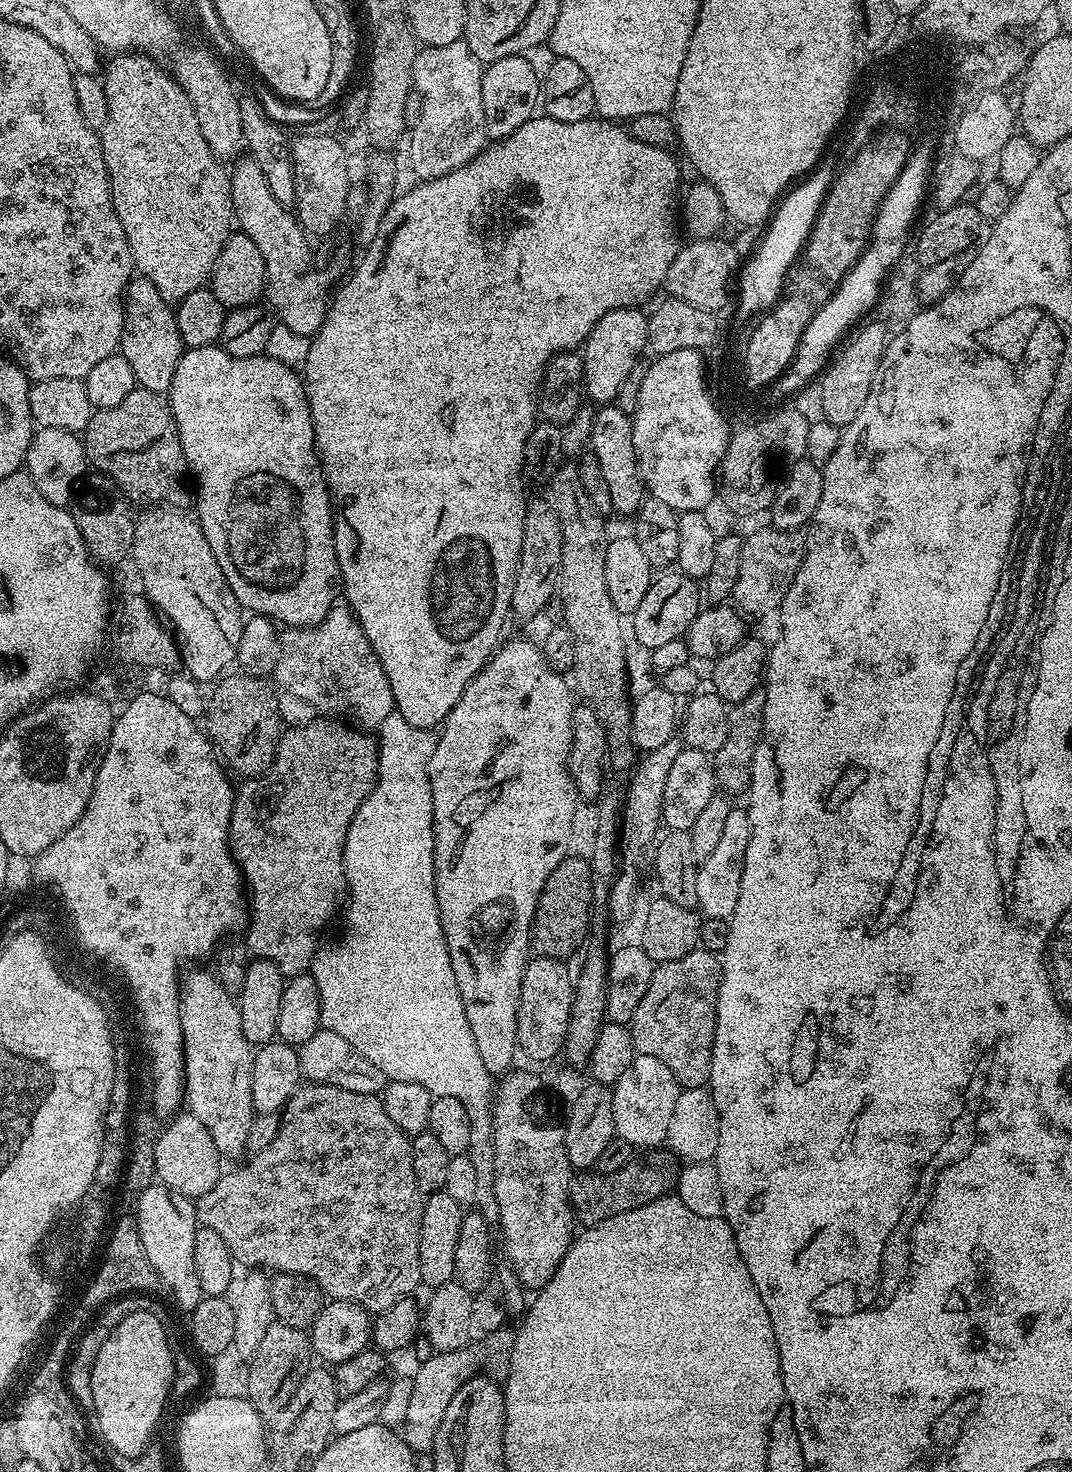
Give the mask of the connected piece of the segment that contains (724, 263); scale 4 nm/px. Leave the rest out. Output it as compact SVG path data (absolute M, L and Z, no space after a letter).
M720 239L692 240L681 247L679 254L674 258L674 262L670 262L670 270L664 279L664 288L671 299L690 302L690 306L698 306L702 310L714 313L719 313L720 308L727 306L728 295L731 292L731 296L733 295L734 281L741 271L742 257L737 252L737 245L731 239L730 241Z

